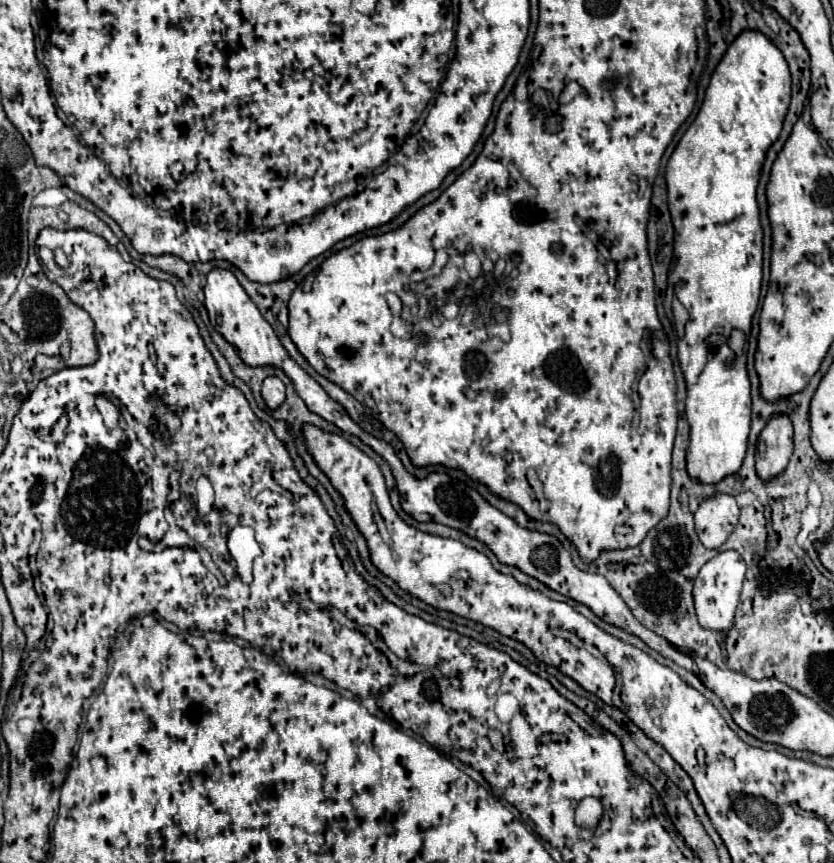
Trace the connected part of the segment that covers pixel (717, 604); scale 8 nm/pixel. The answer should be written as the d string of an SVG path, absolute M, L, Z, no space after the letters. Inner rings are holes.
M735 551L717 554L699 570L699 576L695 578L695 584L693 584L693 600L695 600L699 624L703 628L709 628L709 630L731 628L733 614L735 614L737 604L739 604L743 576L745 576L745 560Z

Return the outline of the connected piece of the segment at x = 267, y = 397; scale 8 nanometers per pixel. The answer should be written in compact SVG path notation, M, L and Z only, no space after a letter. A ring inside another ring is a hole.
M265 378L263 388L261 388L261 396L267 404L269 410L275 410L285 400L285 384L279 378Z

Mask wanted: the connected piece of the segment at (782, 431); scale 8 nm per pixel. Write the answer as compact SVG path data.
M775 414L759 434L757 474L767 480L777 476L789 464L793 454L793 424L787 414Z

